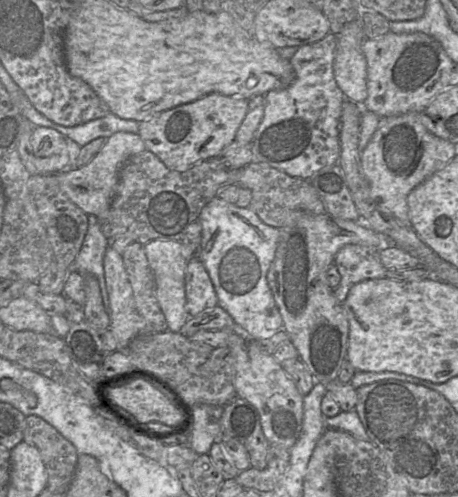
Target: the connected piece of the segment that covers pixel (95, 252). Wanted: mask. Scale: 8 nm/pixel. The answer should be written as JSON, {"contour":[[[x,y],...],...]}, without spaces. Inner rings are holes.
{"contour":[[[89,214],[87,233],[71,267],[71,270],[76,270],[82,275],[91,274],[98,280],[103,304],[109,316],[110,300],[106,287],[103,261],[110,242],[103,234],[97,216]]]}

